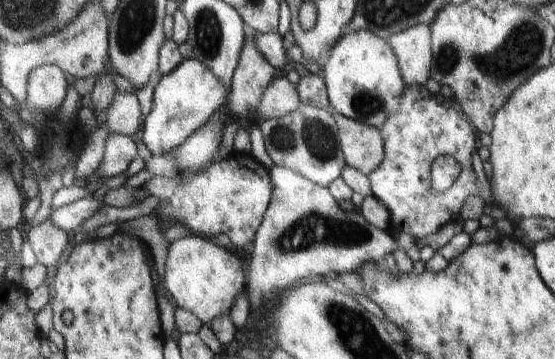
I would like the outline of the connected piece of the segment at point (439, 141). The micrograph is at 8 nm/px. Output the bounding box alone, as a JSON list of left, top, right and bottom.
[369,85,478,239]

